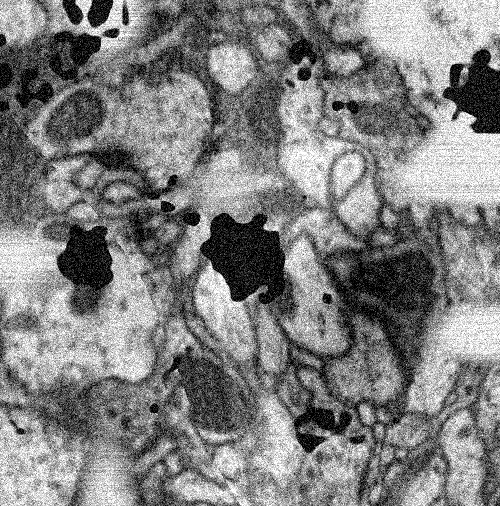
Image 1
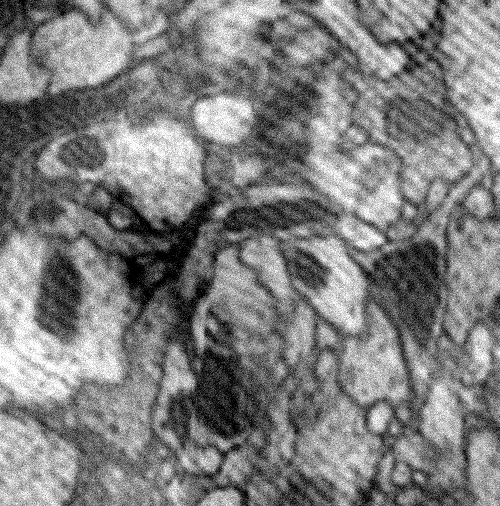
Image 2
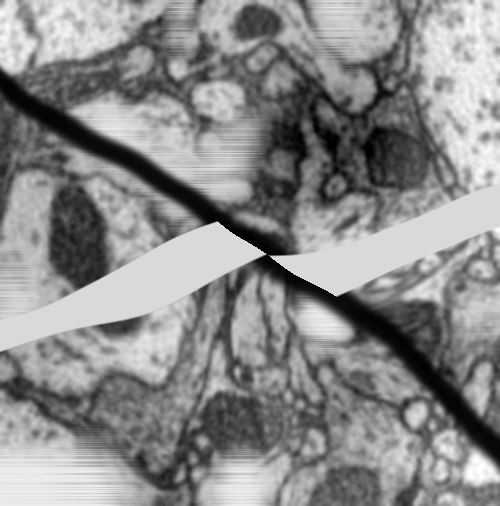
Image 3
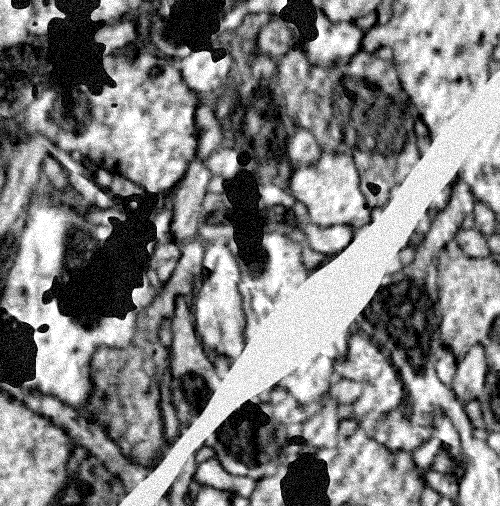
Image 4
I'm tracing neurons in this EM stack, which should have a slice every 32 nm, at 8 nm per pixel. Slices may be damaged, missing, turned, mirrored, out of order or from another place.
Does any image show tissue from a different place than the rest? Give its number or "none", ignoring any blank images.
none

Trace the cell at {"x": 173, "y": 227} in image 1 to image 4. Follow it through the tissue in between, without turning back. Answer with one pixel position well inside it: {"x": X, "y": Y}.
{"x": 166, "y": 257}

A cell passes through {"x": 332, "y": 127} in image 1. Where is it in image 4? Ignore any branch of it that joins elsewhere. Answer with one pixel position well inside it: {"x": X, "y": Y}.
{"x": 304, "y": 149}

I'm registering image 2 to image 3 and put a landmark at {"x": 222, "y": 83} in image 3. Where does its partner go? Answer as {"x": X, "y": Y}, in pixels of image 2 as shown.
{"x": 225, "y": 99}

